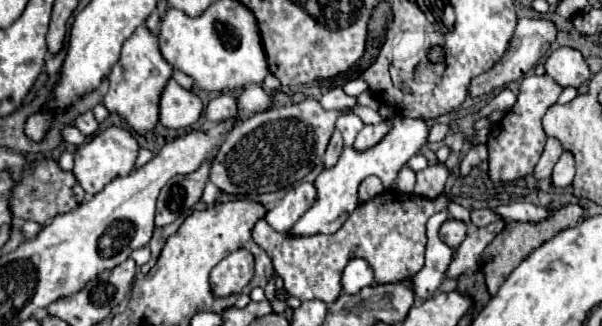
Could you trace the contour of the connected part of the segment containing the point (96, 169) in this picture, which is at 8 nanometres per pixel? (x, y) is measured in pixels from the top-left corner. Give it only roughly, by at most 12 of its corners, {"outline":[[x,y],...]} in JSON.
{"outline":[[110,126],[74,154],[78,184],[98,194],[128,176],[138,156],[132,132]]}

